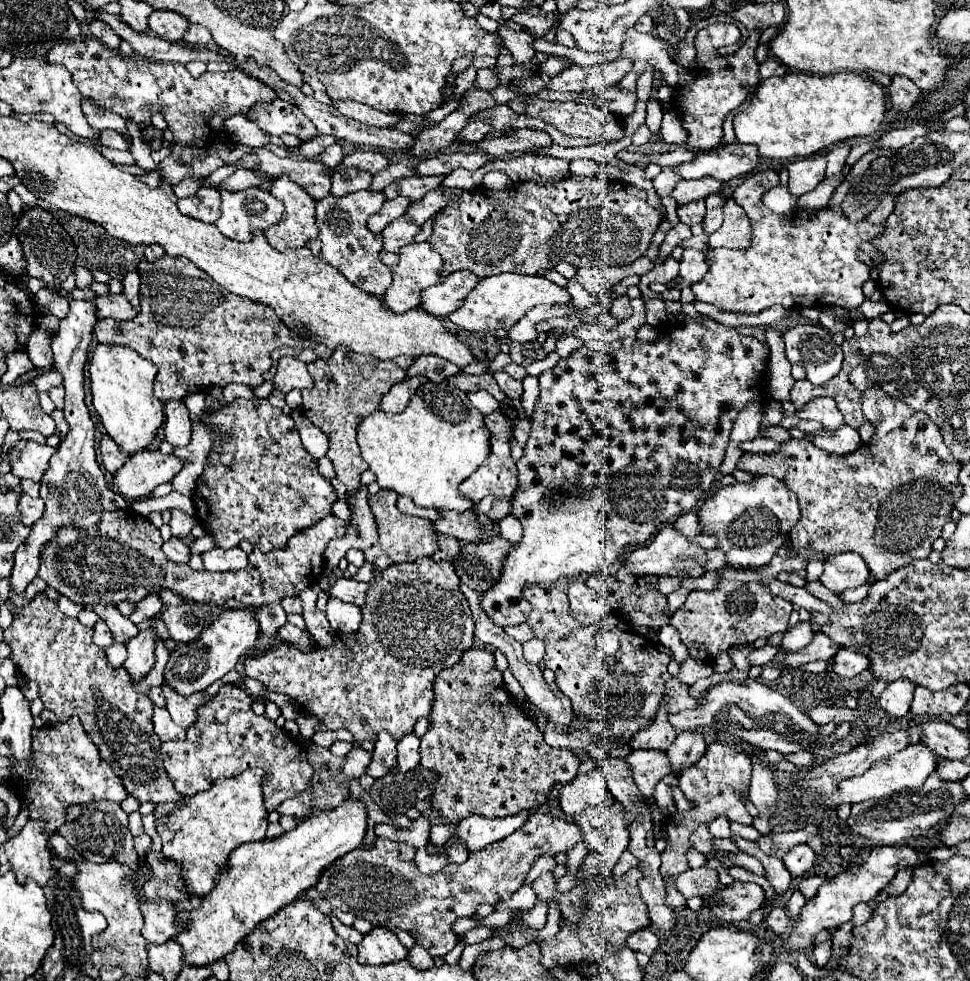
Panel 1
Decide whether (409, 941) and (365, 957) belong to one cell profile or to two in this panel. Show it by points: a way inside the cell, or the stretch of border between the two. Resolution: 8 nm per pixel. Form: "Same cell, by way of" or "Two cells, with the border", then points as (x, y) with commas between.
Two cells, with the border (376, 926), (380, 928), (386, 928), (387, 930), (395, 932), (400, 942), (406, 948), (408, 948), (408, 950)

